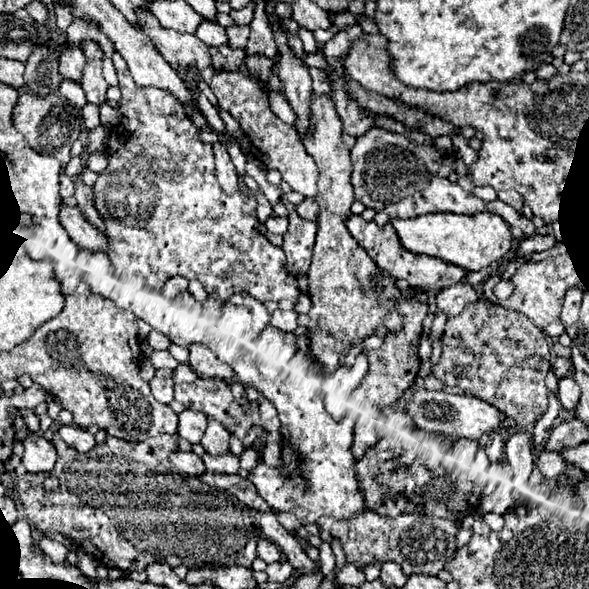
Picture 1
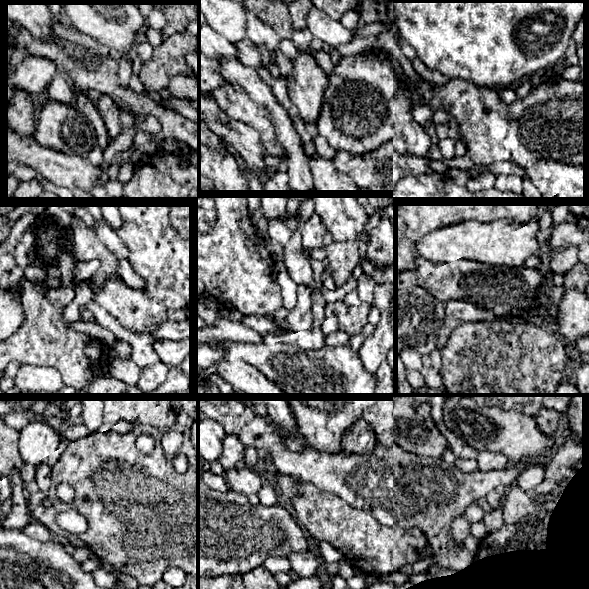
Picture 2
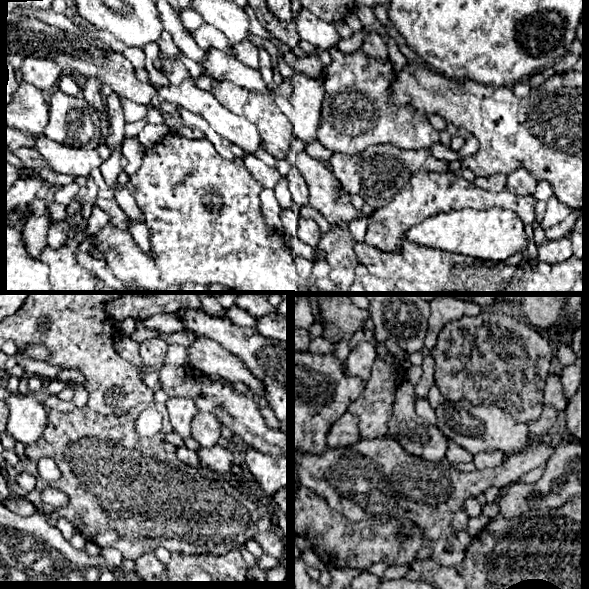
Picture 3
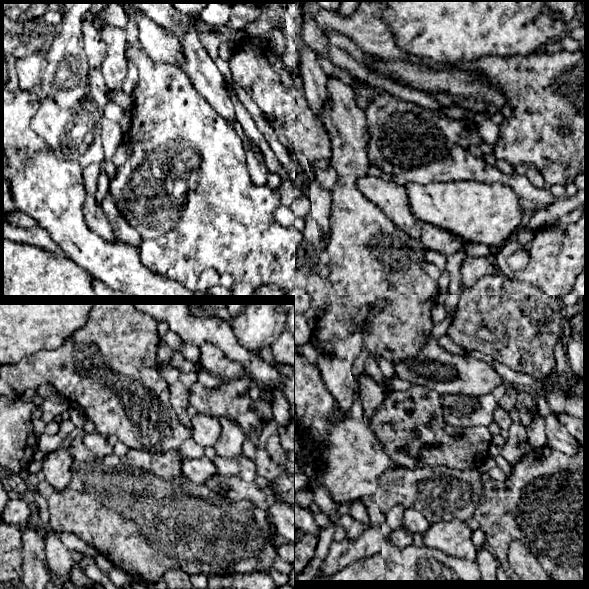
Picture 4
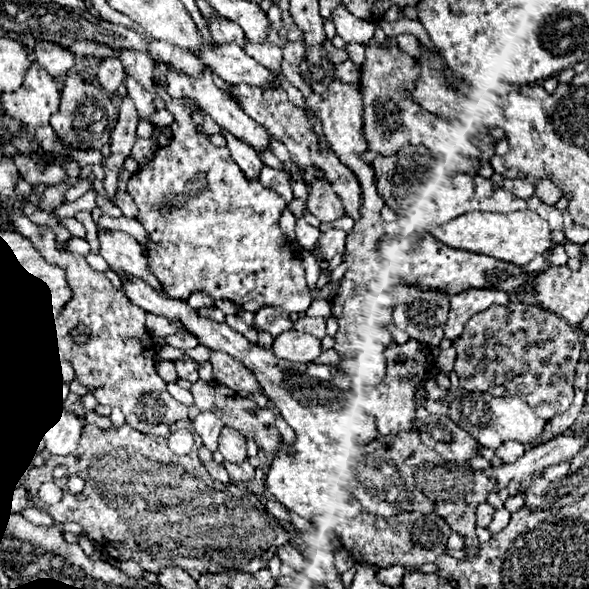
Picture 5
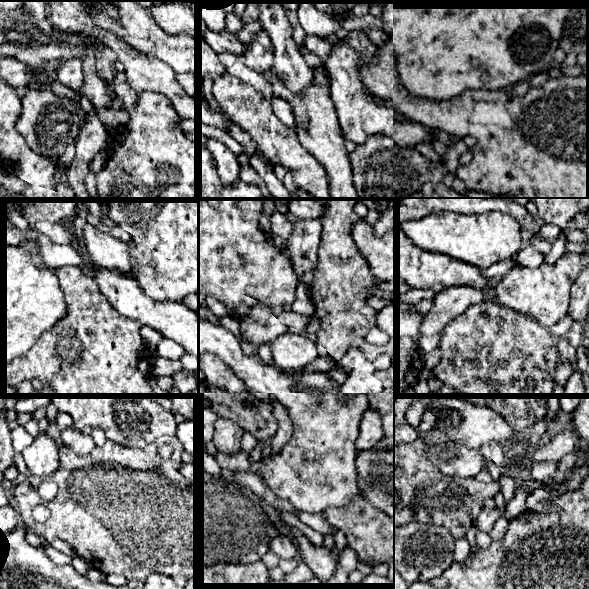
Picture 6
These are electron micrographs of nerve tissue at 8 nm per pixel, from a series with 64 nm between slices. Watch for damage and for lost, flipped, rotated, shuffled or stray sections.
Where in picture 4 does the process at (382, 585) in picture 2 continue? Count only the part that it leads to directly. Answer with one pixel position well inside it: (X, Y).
(414, 520)

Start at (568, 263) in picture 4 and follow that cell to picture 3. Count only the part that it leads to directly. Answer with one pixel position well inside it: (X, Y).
(543, 301)

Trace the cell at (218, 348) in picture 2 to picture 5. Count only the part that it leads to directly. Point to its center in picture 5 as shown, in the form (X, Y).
(201, 354)

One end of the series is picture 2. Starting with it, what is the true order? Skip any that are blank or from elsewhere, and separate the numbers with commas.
2, 3, 5, 6, 1, 4

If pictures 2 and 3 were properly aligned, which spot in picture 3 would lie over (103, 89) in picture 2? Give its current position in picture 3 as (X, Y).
(110, 83)

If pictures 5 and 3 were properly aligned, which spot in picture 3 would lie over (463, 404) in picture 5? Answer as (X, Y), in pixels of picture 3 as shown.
(444, 411)

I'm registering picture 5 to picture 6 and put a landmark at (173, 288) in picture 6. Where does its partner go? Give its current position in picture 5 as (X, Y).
(179, 281)

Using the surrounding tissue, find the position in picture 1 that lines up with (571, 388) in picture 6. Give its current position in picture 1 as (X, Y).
(566, 388)

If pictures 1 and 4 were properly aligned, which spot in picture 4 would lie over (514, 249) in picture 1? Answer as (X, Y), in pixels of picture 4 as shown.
(532, 220)

